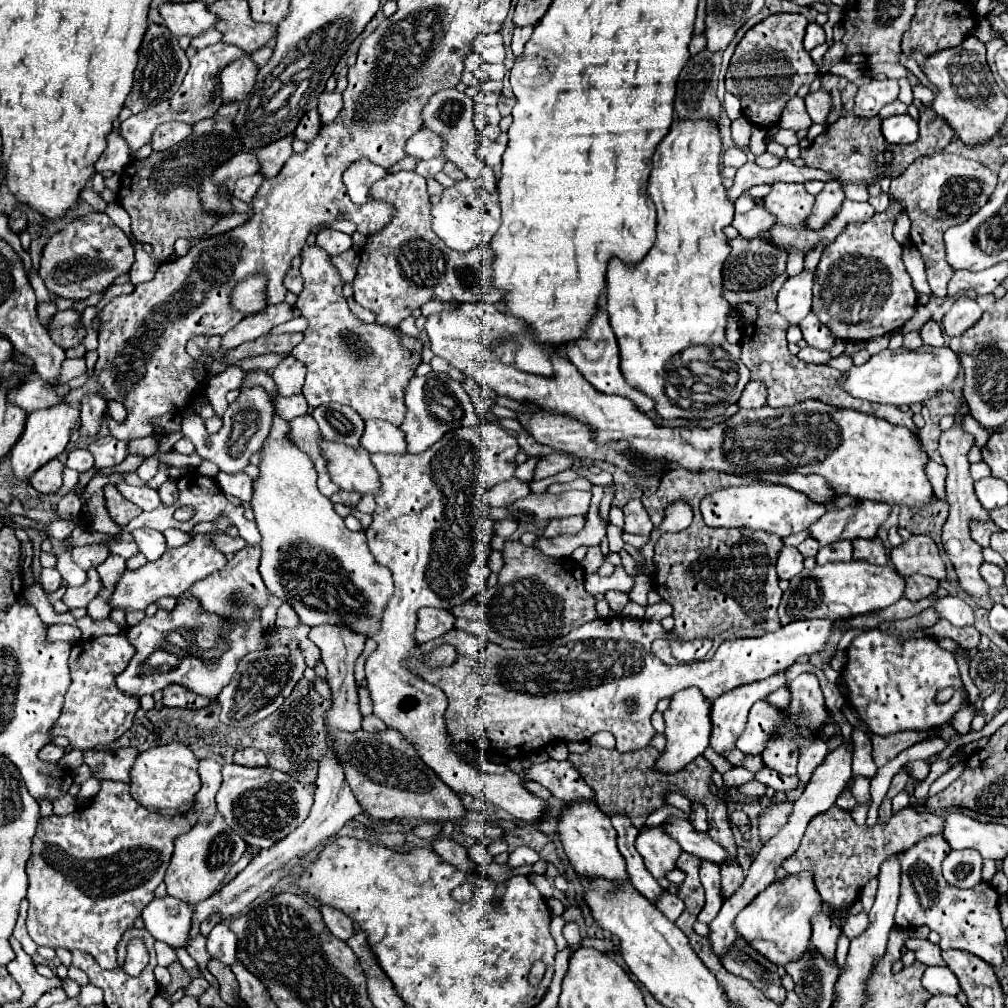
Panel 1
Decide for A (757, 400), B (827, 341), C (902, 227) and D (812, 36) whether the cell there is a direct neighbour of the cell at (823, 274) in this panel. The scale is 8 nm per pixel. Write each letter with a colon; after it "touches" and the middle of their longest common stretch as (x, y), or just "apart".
A: apart
B: touches (824, 324)
C: touches (894, 226)
D: apart

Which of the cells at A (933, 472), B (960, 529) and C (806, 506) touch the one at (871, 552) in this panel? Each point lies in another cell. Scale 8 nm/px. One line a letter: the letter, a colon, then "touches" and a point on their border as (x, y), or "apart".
A: apart
B: apart
C: apart

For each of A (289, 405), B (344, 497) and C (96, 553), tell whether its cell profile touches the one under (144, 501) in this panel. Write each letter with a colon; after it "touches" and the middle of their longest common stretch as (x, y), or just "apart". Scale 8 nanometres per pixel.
A: apart
B: apart
C: apart

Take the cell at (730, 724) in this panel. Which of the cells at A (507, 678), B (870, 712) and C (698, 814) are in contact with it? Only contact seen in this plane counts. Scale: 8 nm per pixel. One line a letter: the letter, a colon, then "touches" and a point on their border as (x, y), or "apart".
A: touches (747, 684)
B: apart
C: apart

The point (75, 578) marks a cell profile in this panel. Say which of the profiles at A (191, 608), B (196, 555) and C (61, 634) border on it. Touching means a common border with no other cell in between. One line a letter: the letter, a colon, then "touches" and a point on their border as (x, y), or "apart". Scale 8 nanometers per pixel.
A: apart
B: apart
C: apart

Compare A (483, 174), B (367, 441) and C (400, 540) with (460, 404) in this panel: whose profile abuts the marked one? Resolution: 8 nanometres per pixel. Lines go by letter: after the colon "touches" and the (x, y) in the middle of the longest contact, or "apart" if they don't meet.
A: apart
B: touches (405, 439)
C: touches (445, 434)

